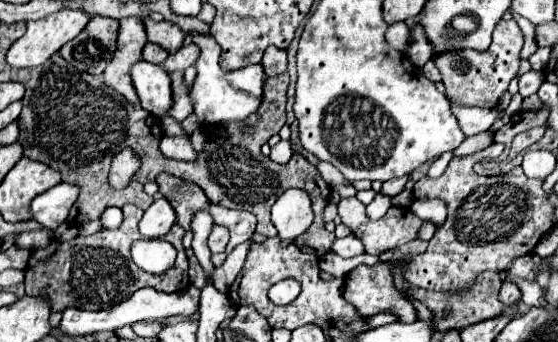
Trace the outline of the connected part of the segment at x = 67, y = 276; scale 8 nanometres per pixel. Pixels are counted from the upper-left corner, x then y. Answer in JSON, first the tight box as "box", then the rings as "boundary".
{"box":[25,204,189,312],"boundary":[[[127,204],[123,206],[123,226],[119,230],[101,230],[93,236],[77,236],[73,240],[57,240],[53,238],[49,246],[31,250],[29,264],[25,270],[25,292],[31,296],[37,296],[45,292],[51,300],[51,310],[53,312],[63,312],[69,306],[77,306],[81,310],[105,310],[117,302],[123,302],[129,298],[139,288],[151,286],[155,290],[163,292],[177,292],[185,290],[189,286],[189,276],[187,276],[187,256],[185,256],[185,246],[183,246],[183,236],[185,230],[181,226],[173,226],[167,234],[165,240],[175,242],[177,248],[177,262],[171,270],[159,276],[143,274],[131,260],[129,246],[133,240],[141,238],[141,232],[137,230],[141,222],[143,210]]]}

